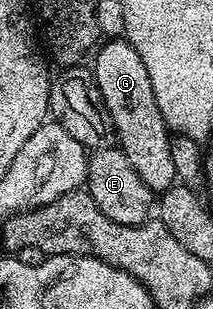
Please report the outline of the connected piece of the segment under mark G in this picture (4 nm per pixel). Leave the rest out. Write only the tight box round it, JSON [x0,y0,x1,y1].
[93,40,176,190]

